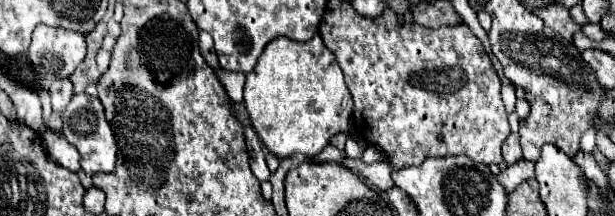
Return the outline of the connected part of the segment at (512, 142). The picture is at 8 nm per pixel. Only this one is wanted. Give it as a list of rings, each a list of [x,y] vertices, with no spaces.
[[[510,133],[508,135],[508,139],[502,145],[502,153],[504,153],[504,161],[508,165],[516,163],[522,157],[522,149],[520,149],[520,141],[518,141],[518,135],[516,133]]]

